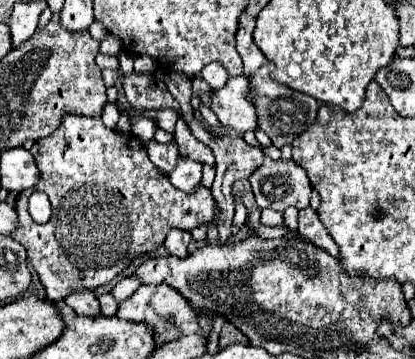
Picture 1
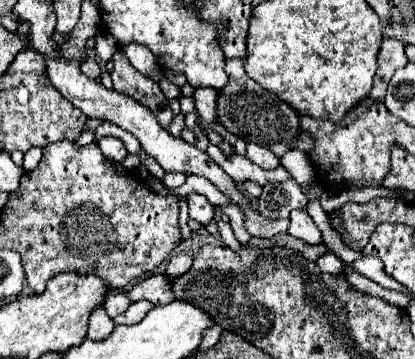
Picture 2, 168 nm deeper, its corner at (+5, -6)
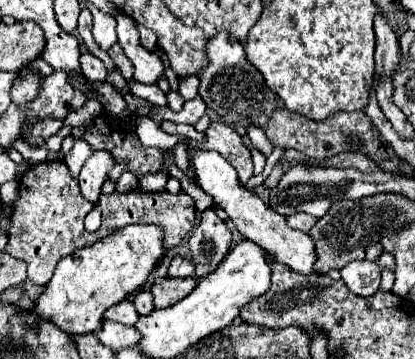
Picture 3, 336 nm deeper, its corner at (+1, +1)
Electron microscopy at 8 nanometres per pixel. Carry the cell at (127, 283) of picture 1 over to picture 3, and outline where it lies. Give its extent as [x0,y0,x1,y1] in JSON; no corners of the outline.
[151,277,197,307]

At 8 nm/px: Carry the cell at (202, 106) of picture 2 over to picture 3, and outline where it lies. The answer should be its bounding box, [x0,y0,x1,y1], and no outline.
[179,75,201,99]

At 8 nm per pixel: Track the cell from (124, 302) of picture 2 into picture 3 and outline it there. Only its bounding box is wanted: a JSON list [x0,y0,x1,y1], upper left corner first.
[133,289,153,315]

